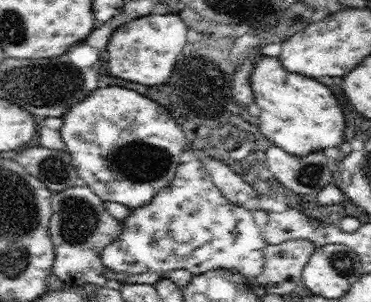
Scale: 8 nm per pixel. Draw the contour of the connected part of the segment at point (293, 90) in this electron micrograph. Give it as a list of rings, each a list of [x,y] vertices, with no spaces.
[[[261,55],[257,59],[250,83],[256,103],[262,110],[260,116],[261,133],[274,146],[291,155],[304,157],[326,148],[345,150],[344,115],[334,93],[300,73],[290,73],[283,68],[277,57]]]

